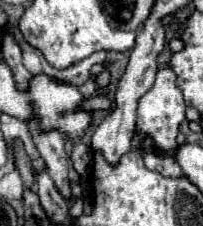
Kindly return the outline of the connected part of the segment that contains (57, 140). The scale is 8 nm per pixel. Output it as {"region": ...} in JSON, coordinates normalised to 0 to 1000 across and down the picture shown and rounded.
{"region":[[[172,535],[133,544],[163,624],[232,730],[232,765],[261,783],[291,854],[340,881],[350,872],[350,827],[340,827],[340,792],[330,792],[330,730],[340,730],[340,695],[320,677],[320,615],[291,580],[251,580],[251,588],[212,588]]]}

